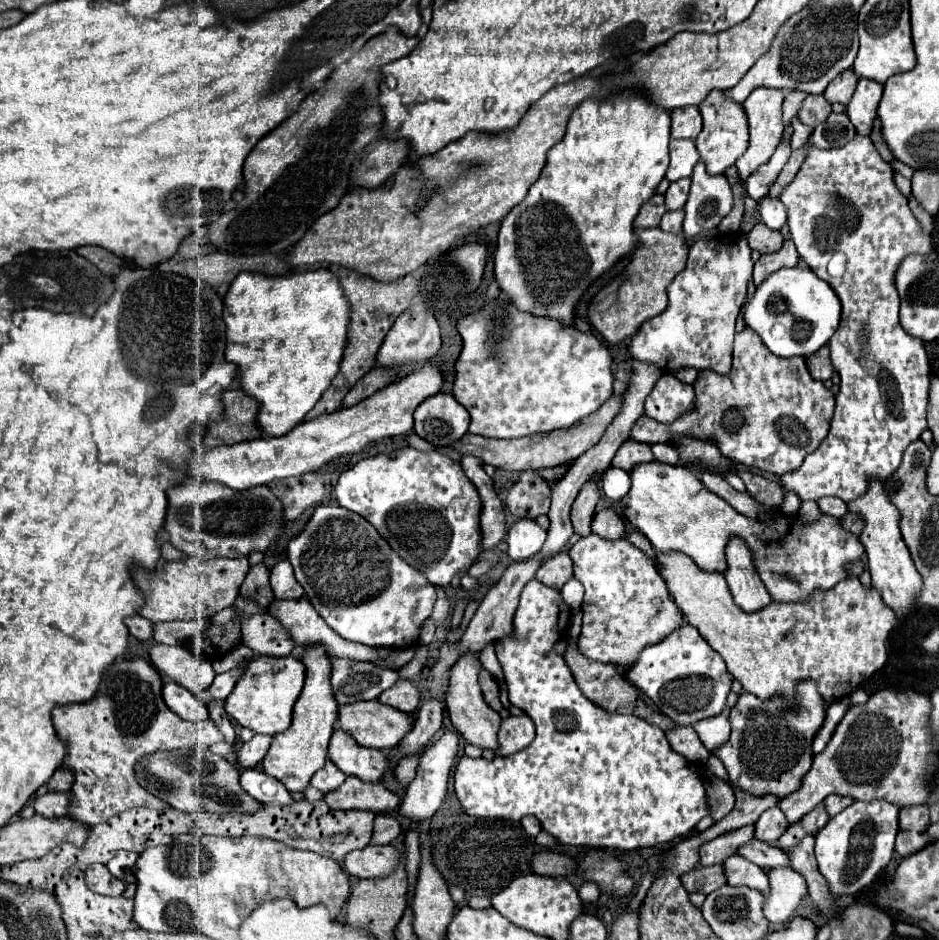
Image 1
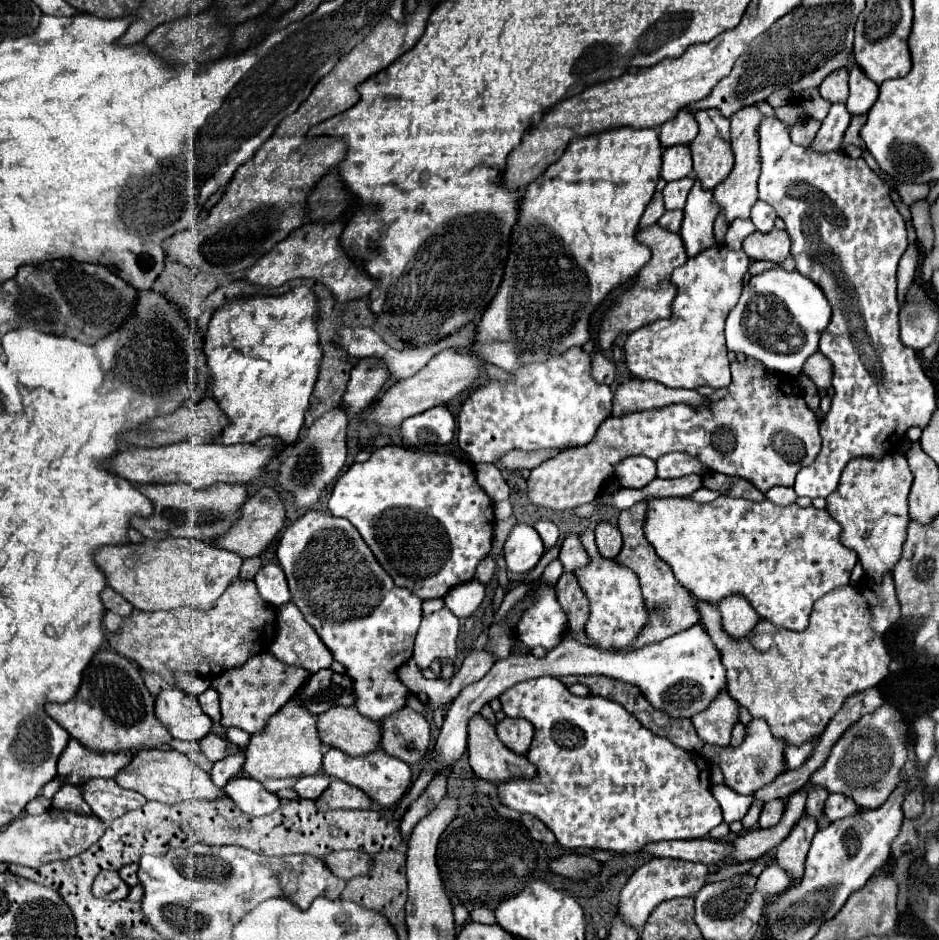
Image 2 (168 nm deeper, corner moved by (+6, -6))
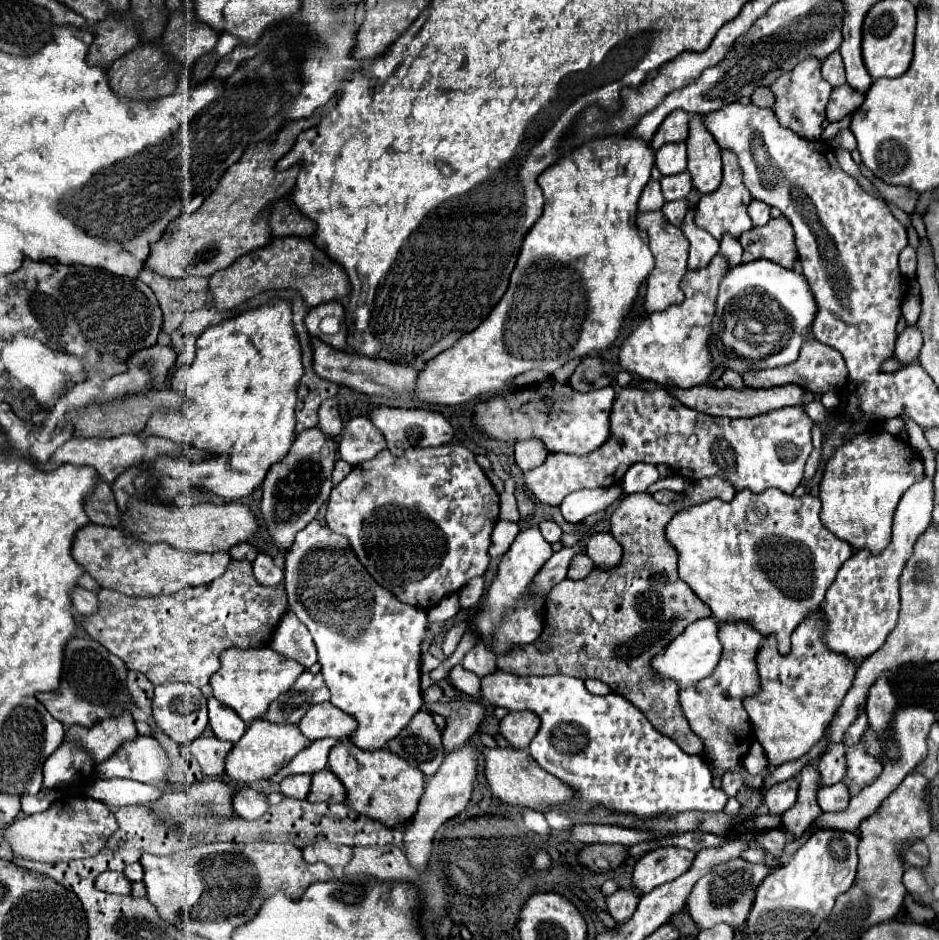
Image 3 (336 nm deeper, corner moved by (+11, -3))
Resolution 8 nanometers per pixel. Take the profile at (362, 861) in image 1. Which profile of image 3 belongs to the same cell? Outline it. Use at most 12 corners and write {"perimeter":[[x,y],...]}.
{"perimeter":[[318,841],[302,849],[306,863],[344,867],[352,849]]}

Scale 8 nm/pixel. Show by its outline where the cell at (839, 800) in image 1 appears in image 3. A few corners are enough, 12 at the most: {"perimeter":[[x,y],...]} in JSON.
{"perimeter":[[844,783],[822,785],[818,805],[822,811],[842,811],[850,793]]}

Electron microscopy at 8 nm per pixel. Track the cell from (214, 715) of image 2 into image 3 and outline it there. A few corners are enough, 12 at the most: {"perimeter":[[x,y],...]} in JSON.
{"perimeter":[[208,699],[210,727],[222,741],[236,743],[246,733],[246,723]]}

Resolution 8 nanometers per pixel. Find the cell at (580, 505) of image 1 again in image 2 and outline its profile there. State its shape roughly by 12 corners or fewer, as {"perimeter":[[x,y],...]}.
{"perimeter":[[569,532],[561,544],[559,560],[565,572],[587,564],[577,532]]}

